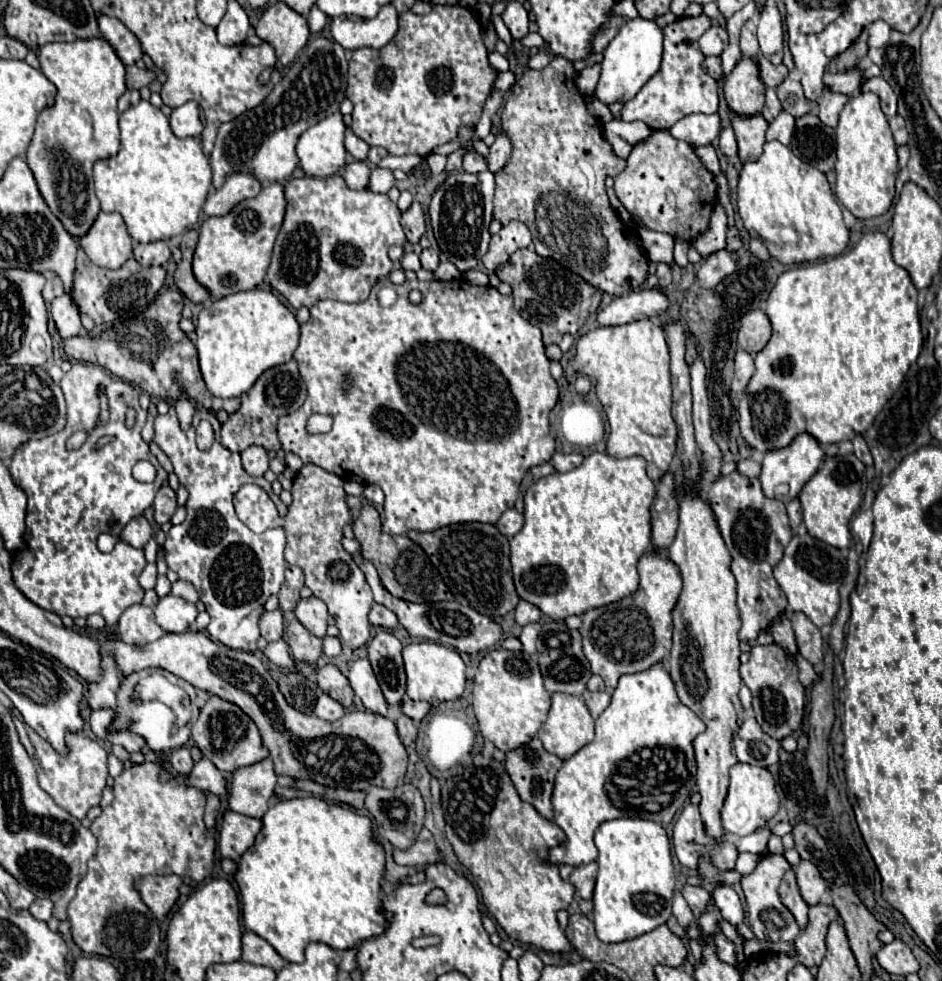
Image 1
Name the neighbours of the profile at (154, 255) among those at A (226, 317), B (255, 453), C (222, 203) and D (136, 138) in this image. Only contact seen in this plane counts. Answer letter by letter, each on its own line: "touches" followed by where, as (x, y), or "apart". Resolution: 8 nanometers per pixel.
A: apart
B: apart
C: apart
D: touches (152, 240)

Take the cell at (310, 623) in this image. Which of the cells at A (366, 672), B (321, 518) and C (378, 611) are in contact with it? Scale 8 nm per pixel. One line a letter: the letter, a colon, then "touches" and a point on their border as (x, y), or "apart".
A: apart
B: touches (326, 605)
C: apart

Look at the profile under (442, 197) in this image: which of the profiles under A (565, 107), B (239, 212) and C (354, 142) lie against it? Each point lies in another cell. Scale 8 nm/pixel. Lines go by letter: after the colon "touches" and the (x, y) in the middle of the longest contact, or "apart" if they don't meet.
A: touches (493, 196)
B: apart
C: apart

